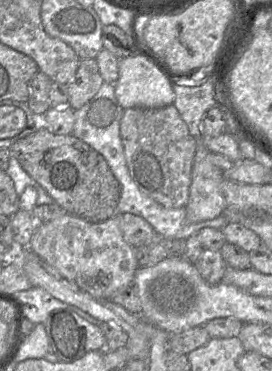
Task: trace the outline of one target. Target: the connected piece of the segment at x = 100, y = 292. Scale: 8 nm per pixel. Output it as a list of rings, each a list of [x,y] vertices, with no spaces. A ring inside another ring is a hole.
[[[65,213],[52,221],[38,223],[27,248],[80,290],[99,299],[110,300],[118,290],[133,285],[139,269],[138,249],[124,240],[119,214],[94,223]]]

